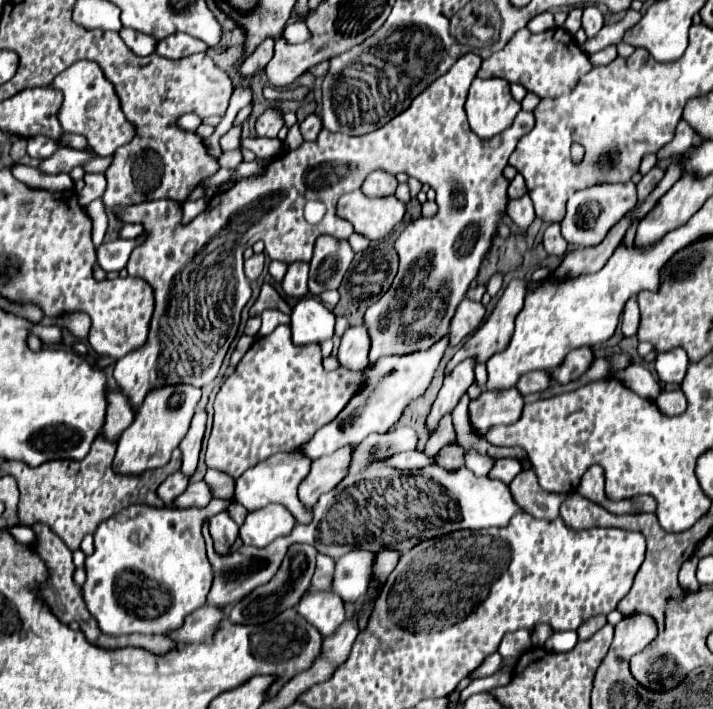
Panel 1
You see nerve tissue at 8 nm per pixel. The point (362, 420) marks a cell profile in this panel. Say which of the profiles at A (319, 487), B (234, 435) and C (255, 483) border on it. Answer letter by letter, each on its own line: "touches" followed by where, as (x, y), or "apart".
A: touches (333, 452)
B: touches (337, 415)
C: touches (303, 456)

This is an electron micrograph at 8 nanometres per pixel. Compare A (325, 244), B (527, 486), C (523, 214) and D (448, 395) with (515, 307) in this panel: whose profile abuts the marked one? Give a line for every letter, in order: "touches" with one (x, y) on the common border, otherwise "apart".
A: apart
B: apart
C: apart
D: touches (461, 361)

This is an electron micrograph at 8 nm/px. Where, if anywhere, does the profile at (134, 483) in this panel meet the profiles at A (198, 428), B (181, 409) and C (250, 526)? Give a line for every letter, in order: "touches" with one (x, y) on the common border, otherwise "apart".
A: touches (180, 458)
B: touches (140, 472)
C: apart

